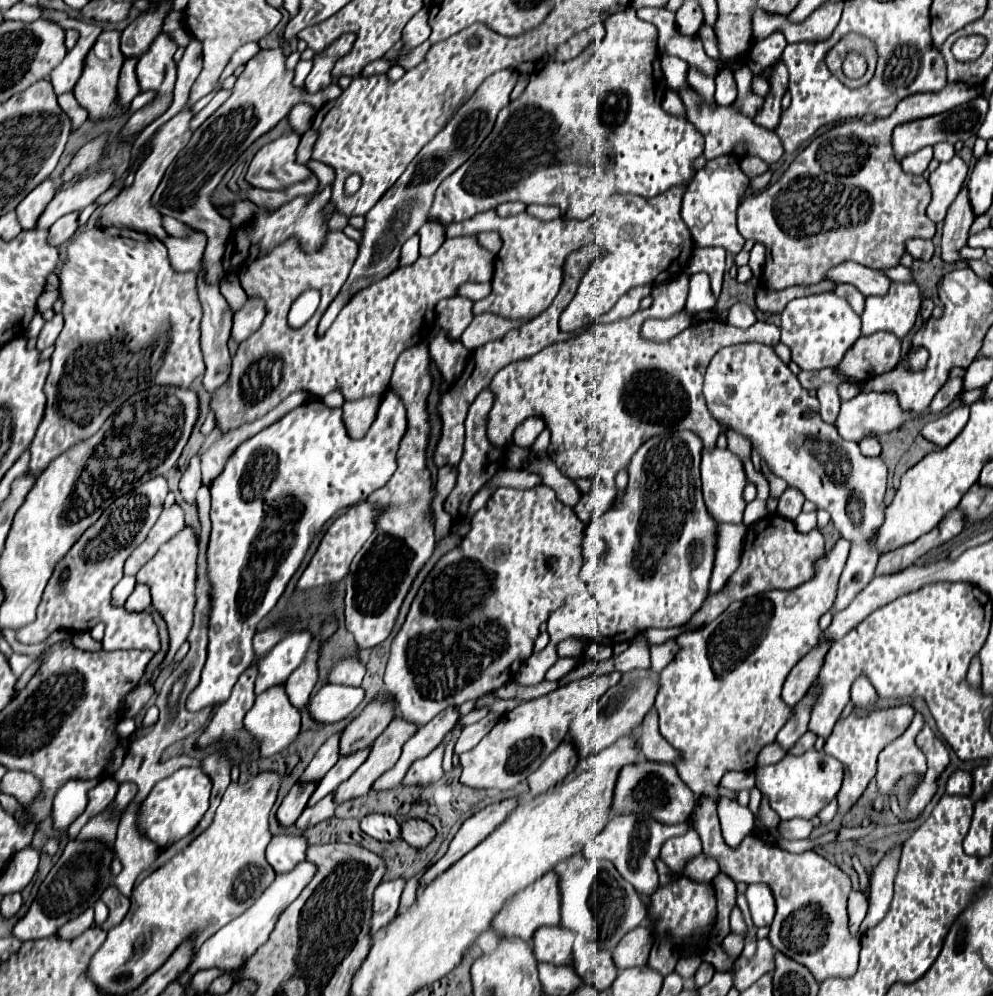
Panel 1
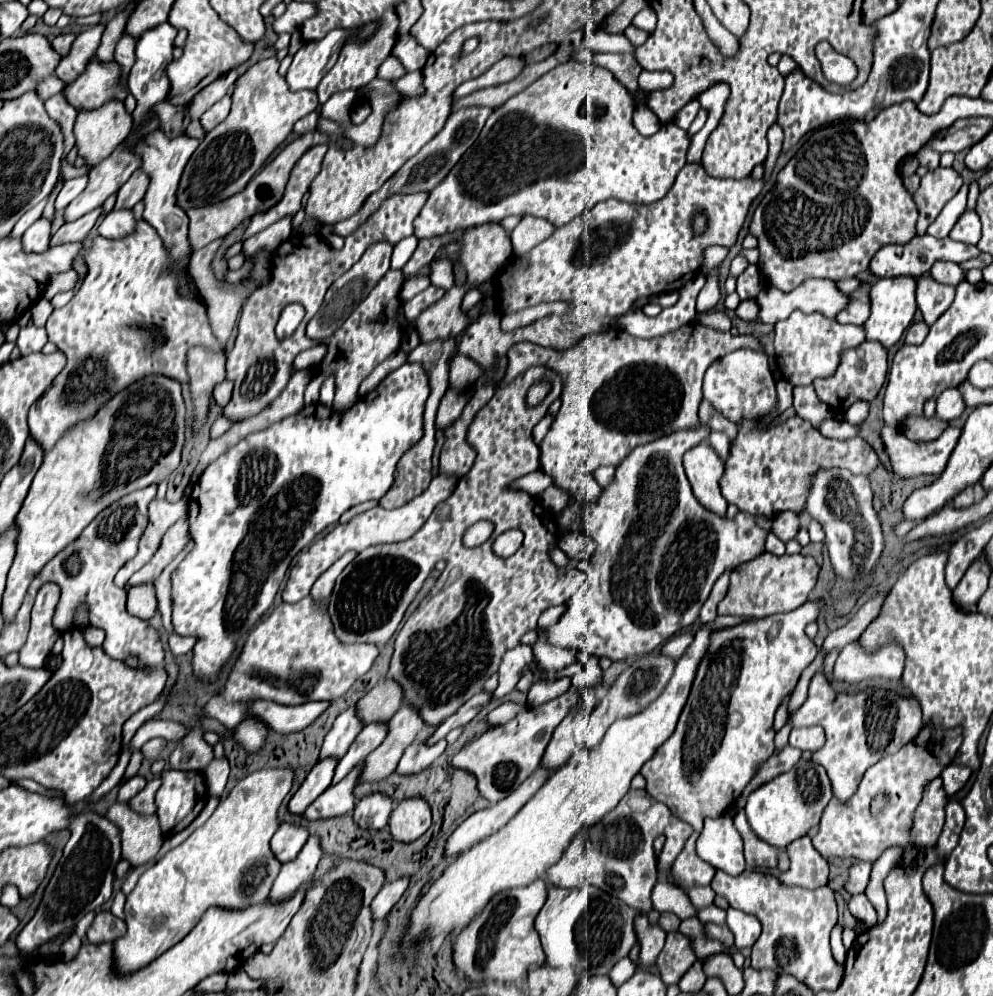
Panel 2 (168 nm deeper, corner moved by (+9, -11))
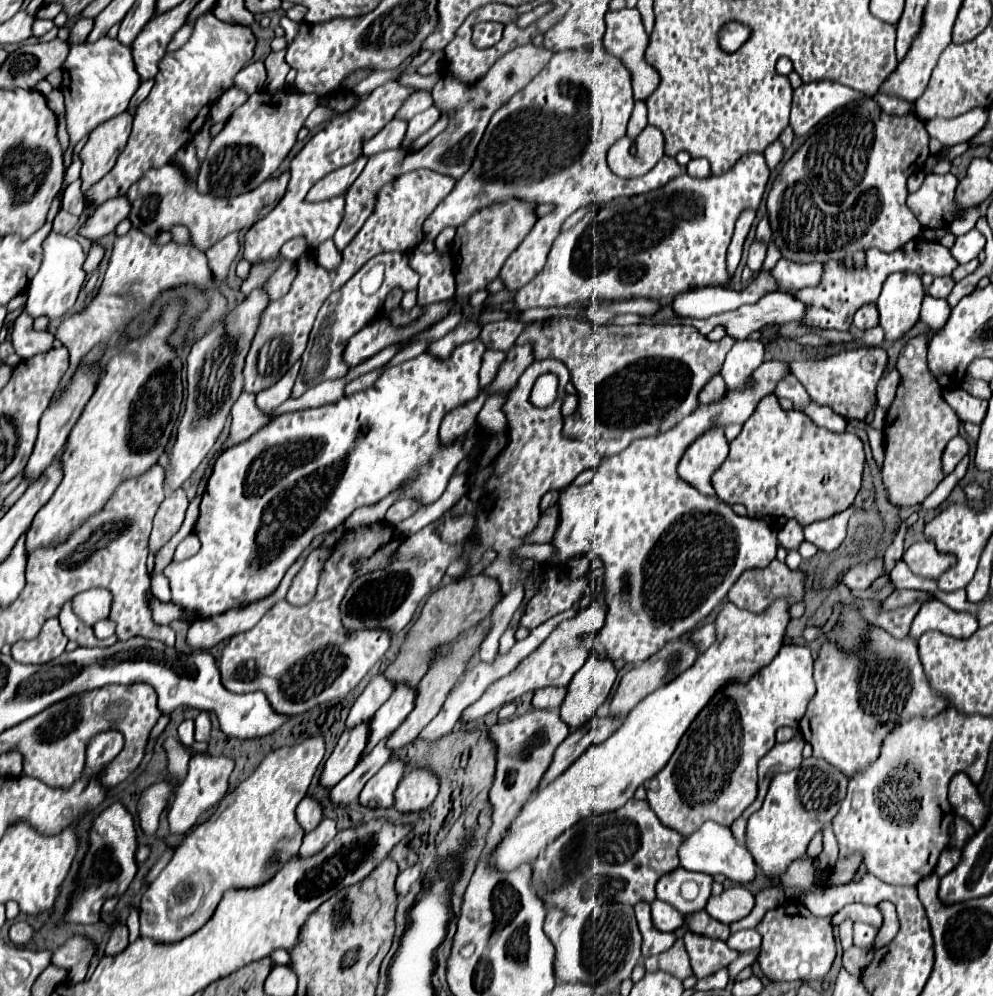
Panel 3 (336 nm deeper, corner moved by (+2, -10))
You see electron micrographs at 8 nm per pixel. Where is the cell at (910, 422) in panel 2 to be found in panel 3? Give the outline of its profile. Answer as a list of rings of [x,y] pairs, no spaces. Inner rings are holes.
[[[928,333],[912,337],[898,357],[898,371],[902,375],[894,403],[888,409],[884,437],[886,437],[886,459],[884,459],[884,485],[888,497],[896,505],[922,503],[936,485],[944,479],[940,469],[940,457],[946,443],[958,435],[960,419],[954,409],[942,399],[940,385],[934,375],[926,369],[926,345]]]

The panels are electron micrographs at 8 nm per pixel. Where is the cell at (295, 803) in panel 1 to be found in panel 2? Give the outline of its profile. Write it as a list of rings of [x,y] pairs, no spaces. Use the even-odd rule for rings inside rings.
[[[331,756],[331,758],[323,758],[319,760],[313,770],[309,772],[309,776],[305,778],[305,782],[301,784],[301,788],[295,792],[295,796],[291,798],[289,802],[289,810],[293,814],[303,814],[307,810],[307,806],[319,796],[323,794],[329,786],[331,786],[331,780],[333,780],[333,772],[335,772],[335,766],[337,766],[337,758]]]

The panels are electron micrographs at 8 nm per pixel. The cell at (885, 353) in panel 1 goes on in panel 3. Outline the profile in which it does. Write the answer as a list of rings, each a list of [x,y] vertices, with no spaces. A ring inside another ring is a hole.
[[[858,347],[830,355],[818,363],[792,361],[790,371],[806,387],[810,399],[820,405],[828,405],[846,419],[864,419],[876,405],[876,387],[888,365],[888,353],[882,347]]]

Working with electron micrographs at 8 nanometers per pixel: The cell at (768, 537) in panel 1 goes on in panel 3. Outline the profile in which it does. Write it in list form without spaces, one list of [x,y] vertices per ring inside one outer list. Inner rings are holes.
[[[774,559],[768,567],[764,569],[750,569],[750,571],[744,571],[740,575],[740,579],[736,581],[736,585],[732,585],[730,593],[728,593],[728,599],[740,607],[740,609],[746,609],[746,611],[752,611],[752,613],[762,613],[766,611],[780,595],[786,597],[788,605],[794,605],[798,601],[802,601],[802,595],[804,595],[804,581],[806,581],[806,571],[792,571],[788,569],[786,563],[780,563],[778,559]]]

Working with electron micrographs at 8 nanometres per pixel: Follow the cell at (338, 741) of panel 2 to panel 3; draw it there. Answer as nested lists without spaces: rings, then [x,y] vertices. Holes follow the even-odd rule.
[[[384,675],[374,677],[370,681],[370,685],[364,689],[364,693],[352,705],[350,715],[346,719],[346,727],[358,727],[360,723],[370,721],[376,715],[376,711],[388,701],[392,691],[394,691],[394,687]]]

